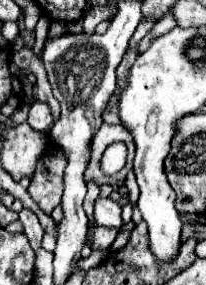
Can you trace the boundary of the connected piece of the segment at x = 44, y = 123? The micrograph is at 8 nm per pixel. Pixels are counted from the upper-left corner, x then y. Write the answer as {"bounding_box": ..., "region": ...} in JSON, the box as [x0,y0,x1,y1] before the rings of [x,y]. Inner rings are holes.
{"bounding_box":[29,100,53,132],"region":[[[35,100],[31,104],[31,108],[29,108],[29,126],[33,130],[39,130],[39,132],[45,132],[47,128],[53,126],[53,112],[51,112],[47,102]]]}

